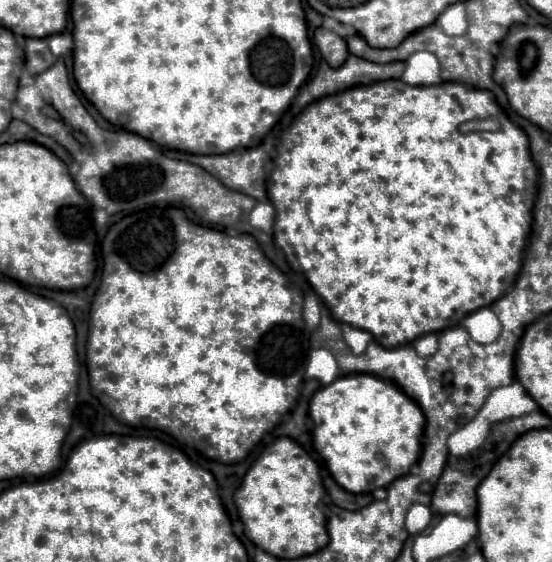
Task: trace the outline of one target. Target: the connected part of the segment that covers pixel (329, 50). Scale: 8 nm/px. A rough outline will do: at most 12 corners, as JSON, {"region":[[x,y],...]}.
{"region":[[324,27],[314,31],[314,43],[330,67],[348,57],[346,41]]}

